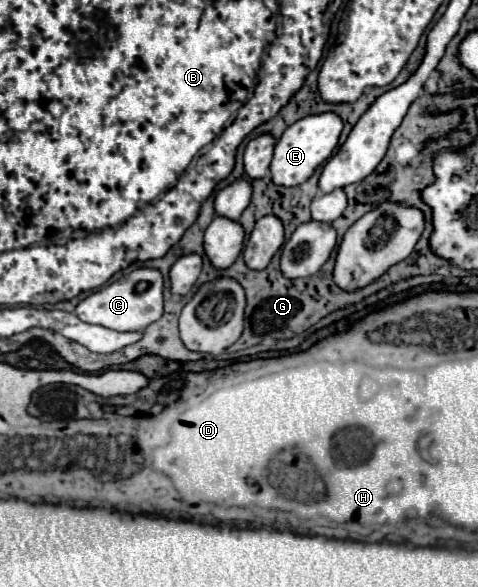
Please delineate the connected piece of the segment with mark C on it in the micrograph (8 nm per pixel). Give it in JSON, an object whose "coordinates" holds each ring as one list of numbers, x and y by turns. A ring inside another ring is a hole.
{"coordinates":[[139,267,121,279,115,279,107,287,85,297,77,307,75,315,85,323,103,325,113,331,137,331,145,329,163,315,163,277,157,269]]}

